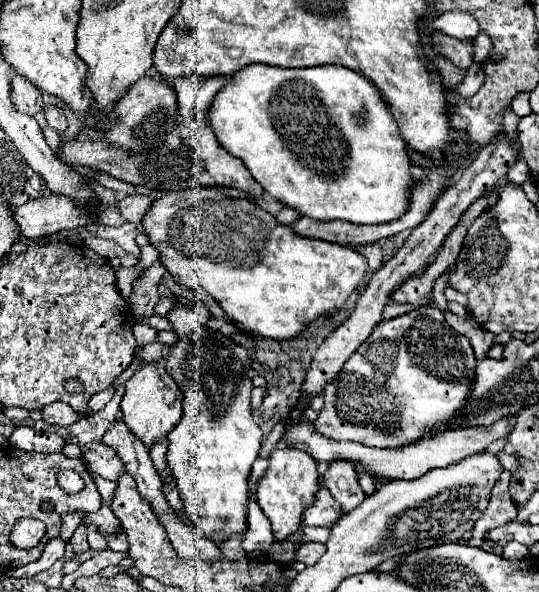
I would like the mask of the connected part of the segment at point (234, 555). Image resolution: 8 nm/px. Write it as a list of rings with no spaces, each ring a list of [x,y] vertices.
[[[234,534],[229,539],[223,541],[219,548],[226,559],[234,561],[234,559],[240,559],[242,555],[246,555],[246,552],[242,549],[242,534]]]

